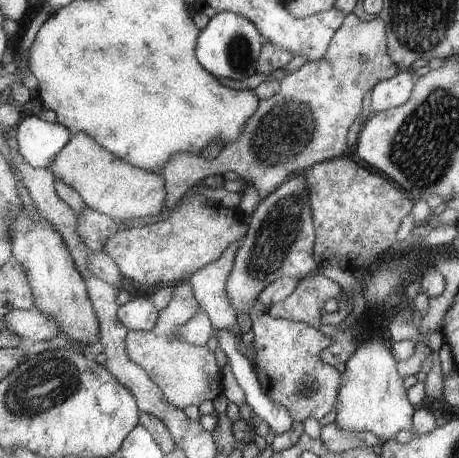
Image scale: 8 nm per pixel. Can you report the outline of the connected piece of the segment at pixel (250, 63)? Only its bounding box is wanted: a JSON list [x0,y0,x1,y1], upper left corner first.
[195,12,263,80]

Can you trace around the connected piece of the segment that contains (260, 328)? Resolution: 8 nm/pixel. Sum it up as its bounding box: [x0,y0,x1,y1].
[249,302,339,422]

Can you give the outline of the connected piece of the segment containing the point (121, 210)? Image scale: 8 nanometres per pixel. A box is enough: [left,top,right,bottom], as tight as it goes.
[47,134,165,224]

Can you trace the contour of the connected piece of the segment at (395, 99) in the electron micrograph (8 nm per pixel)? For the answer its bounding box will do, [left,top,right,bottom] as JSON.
[369,72,415,114]

